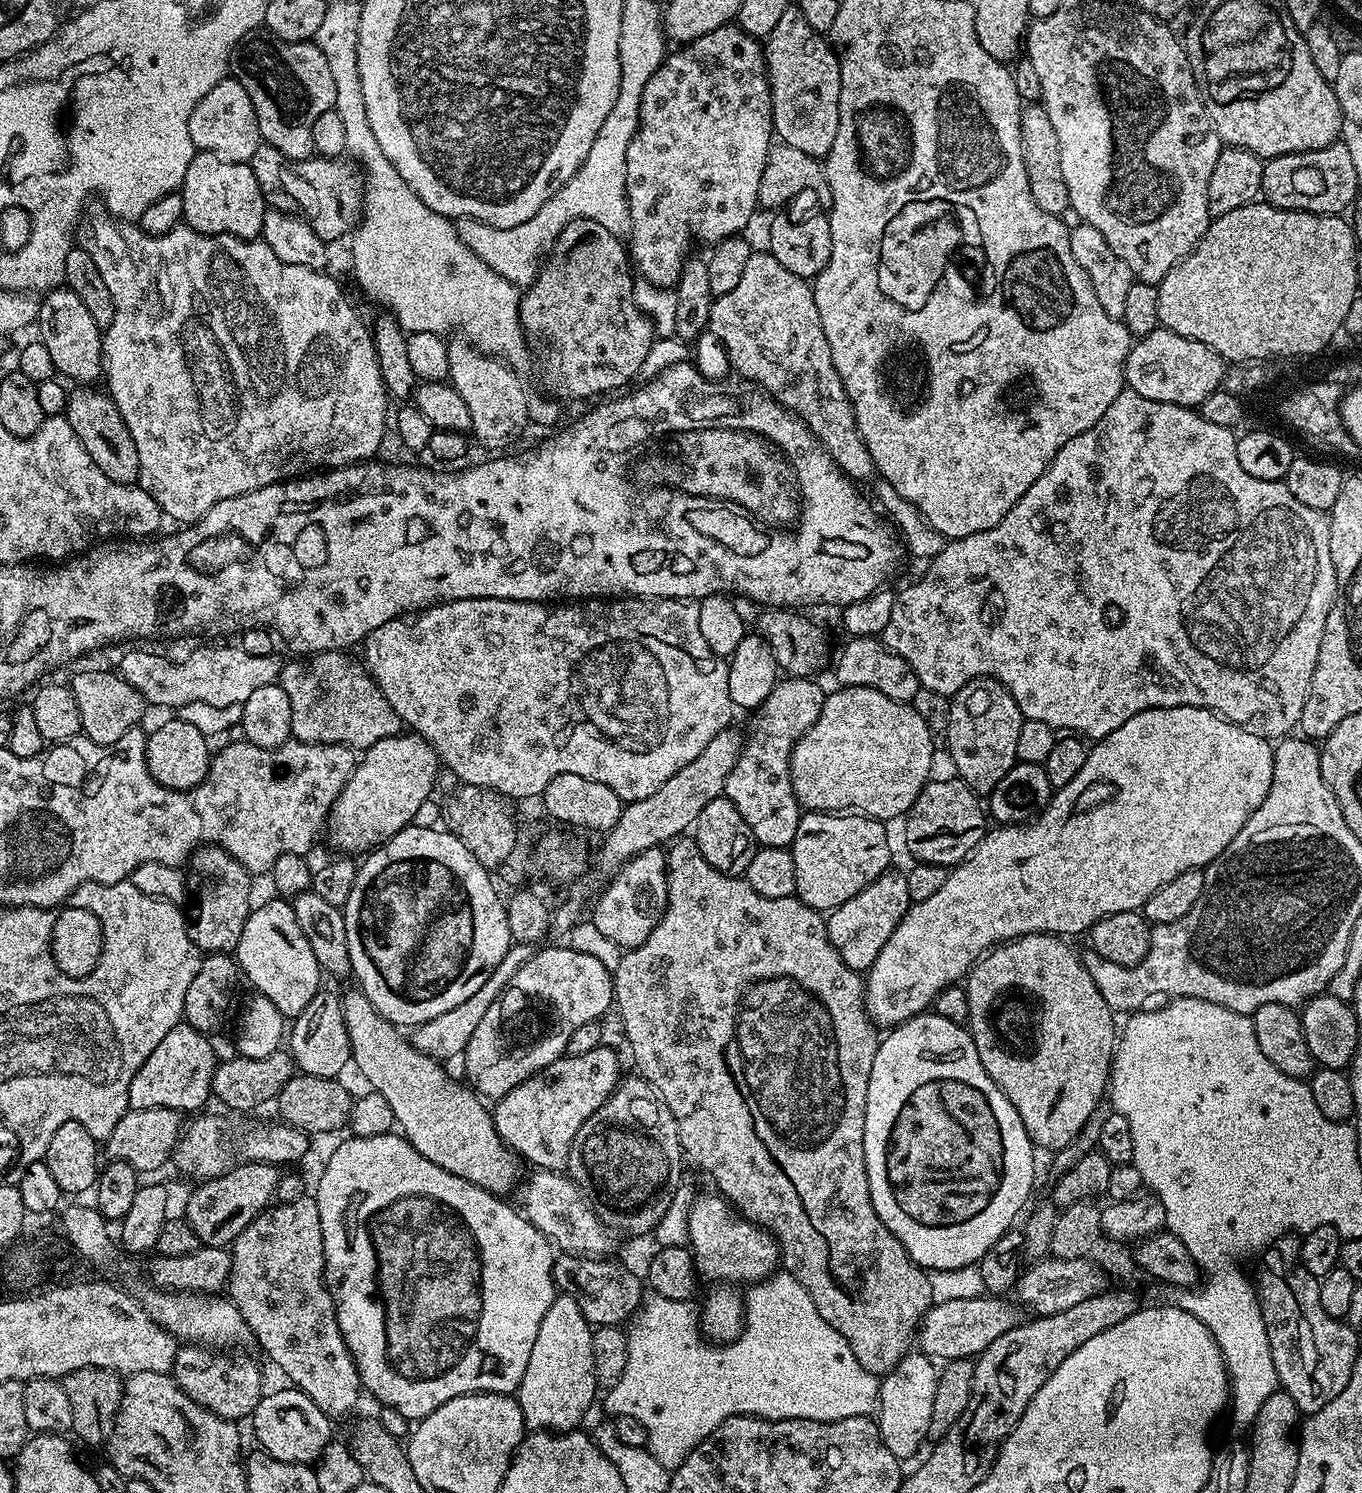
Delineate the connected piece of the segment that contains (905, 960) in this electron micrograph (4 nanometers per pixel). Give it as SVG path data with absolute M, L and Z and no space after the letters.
M1178 706L1177 708L1151 708L1142 714L1134 714L1134 718L1130 718L1126 722L1122 722L1122 726L1118 726L1118 730L1114 730L1109 736L1102 740L1097 740L1089 747L1088 757L1085 764L1082 765L1082 770L1078 770L1078 775L1070 782L1066 782L1066 786L1055 789L1052 794L1052 801L1047 804L1043 812L1036 817L1035 820L1029 820L1026 824L1005 824L1003 826L996 826L985 831L984 837L978 842L978 846L974 846L974 850L968 853L959 864L955 865L949 871L946 882L940 889L935 892L930 898L926 898L926 902L918 902L909 908L907 914L902 918L902 922L898 922L898 926L894 930L894 934L890 934L890 939L886 941L886 946L882 946L882 954L878 954L878 958L874 958L871 968L866 973L864 980L864 1009L868 1012L872 1023L877 1026L895 1026L902 1024L909 1020L912 1016L919 1016L931 1009L936 1002L936 996L942 990L946 990L952 984L960 984L961 981L967 977L968 973L972 971L976 961L989 951L993 946L1004 944L1007 940L1017 940L1020 936L1029 936L1030 934L1038 934L1039 932L1047 932L1053 936L1061 938L1073 938L1079 932L1087 933L1095 926L1102 918L1106 918L1110 914L1118 914L1119 912L1135 912L1143 909L1146 901L1150 898L1150 894L1154 894L1154 890L1162 890L1162 886L1166 886L1166 882L1170 882L1173 878L1178 878L1178 874L1186 874L1186 870L1194 870L1195 868L1207 868L1214 858L1218 858L1218 854L1222 854L1222 850L1226 850L1226 846L1230 846L1230 842L1234 842L1234 834L1238 834L1238 830L1242 830L1242 826L1246 826L1246 822L1250 818L1250 814L1254 810L1258 810L1258 806L1262 806L1262 802L1266 802L1266 794L1270 794L1270 782L1274 778L1274 754L1272 753L1273 745L1267 739L1258 734L1250 734L1250 730L1239 728L1237 724L1232 724L1223 716L1217 716L1216 713L1209 710L1209 708L1195 708L1194 706Z

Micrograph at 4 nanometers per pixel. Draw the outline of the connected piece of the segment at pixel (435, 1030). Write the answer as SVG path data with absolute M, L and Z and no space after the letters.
M513 943L512 947L508 949L506 958L502 958L502 962L498 962L498 970L494 970L494 974L490 974L490 978L486 978L486 983L482 985L482 990L478 990L478 994L466 998L466 1002L462 1002L462 1006L454 1006L454 1010L446 1010L446 1014L438 1014L438 1018L434 1018L430 1022L415 1025L413 1032L416 1033L410 1036L410 1043L418 1051L425 1052L427 1056L433 1056L441 1062L449 1062L448 1060L454 1059L455 1056L457 1059L470 1042L478 1022L482 1022L486 1010L490 1010L492 1003L506 990L510 978L514 978L514 974L518 974L518 970L522 966L526 966L526 962L533 954L533 945Z

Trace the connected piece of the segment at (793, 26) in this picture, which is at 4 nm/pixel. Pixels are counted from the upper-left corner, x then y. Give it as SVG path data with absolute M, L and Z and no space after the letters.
M790 6L778 26L770 30L763 45L764 55L768 61L768 81L772 87L772 127L775 135L783 143L802 150L817 158L827 157L830 146L834 146L834 137L838 134L840 121L840 59L831 43L806 18L798 6Z

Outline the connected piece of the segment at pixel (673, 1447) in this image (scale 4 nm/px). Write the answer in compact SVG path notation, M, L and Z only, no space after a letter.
M780 1270L769 1276L768 1279L751 1285L743 1293L742 1299L744 1302L744 1330L736 1340L730 1341L727 1345L717 1346L701 1337L700 1317L697 1309L695 1307L692 1309L693 1305L686 1300L667 1300L655 1294L645 1295L635 1316L627 1325L626 1370L620 1381L603 1393L604 1408L612 1418L617 1416L638 1418L638 1422L642 1422L642 1426L646 1426L648 1435L646 1447L649 1454L658 1458L658 1462L662 1462L664 1468L675 1470L688 1457L693 1448L697 1448L719 1424L726 1422L726 1418L731 1416L759 1416L761 1420L841 1420L855 1416L872 1416L877 1407L880 1380L870 1370L862 1367L858 1358L854 1358L854 1350L850 1350L846 1338L842 1338L842 1334L838 1334L838 1330L834 1330L834 1326L830 1326L830 1322L826 1322L826 1318L822 1318L818 1314L818 1309L814 1307L810 1294L806 1294L802 1282L794 1279L787 1270Z

